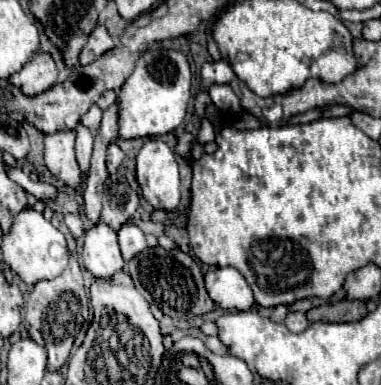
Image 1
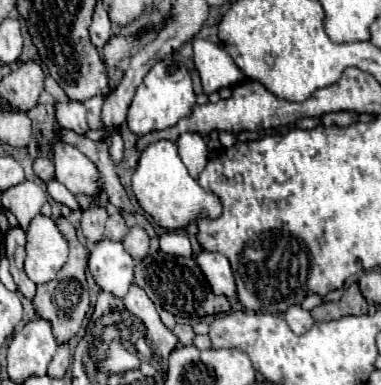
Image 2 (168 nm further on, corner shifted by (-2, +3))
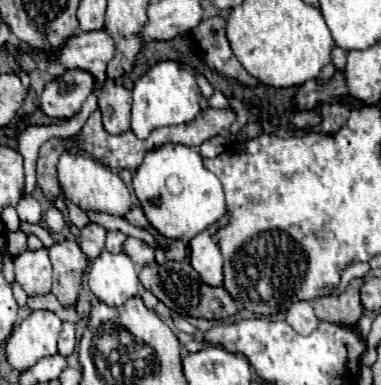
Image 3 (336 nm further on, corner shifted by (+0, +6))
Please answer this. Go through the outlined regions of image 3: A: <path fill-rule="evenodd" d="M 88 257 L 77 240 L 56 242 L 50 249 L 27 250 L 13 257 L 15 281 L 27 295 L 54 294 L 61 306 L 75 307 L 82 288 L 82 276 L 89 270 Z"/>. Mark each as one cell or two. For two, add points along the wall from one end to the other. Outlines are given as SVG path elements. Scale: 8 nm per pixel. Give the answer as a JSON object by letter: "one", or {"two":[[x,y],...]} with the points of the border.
{"A":{"two":[[49,249],[48,254],[52,267],[51,292]]}}

